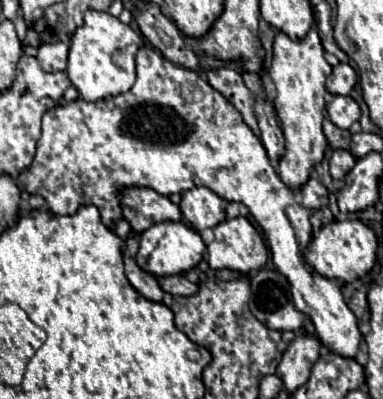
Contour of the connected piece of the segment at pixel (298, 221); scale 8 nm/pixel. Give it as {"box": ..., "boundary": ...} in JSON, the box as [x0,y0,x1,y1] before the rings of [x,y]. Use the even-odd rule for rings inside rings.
{"box":[18,48,362,358],"boundary":[[[140,48],[136,54],[136,84],[126,94],[98,102],[78,98],[76,102],[58,104],[48,110],[42,118],[42,136],[34,162],[30,170],[20,174],[18,182],[26,192],[40,194],[54,214],[74,214],[78,206],[94,204],[106,226],[122,218],[120,186],[130,184],[152,188],[164,196],[186,192],[192,186],[206,186],[228,202],[242,202],[262,226],[272,252],[272,262],[288,278],[294,306],[312,318],[318,340],[338,356],[356,358],[362,334],[356,316],[344,302],[340,284],[336,280],[326,280],[326,276],[318,276],[318,272],[304,262],[304,250],[312,236],[312,226],[308,222],[310,212],[302,208],[296,202],[294,192],[278,180],[278,172],[274,172],[262,142],[242,122],[240,112],[194,70],[172,64],[154,48]]]}

